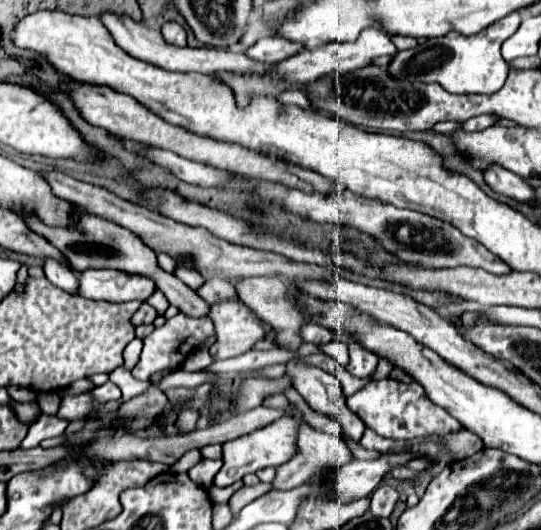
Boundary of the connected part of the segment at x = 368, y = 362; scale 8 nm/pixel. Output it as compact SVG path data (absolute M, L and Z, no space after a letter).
M350 342L348 348L350 348L350 366L348 366L348 372L358 376L358 378L370 378L374 368L376 368L376 364L378 364L376 354L368 354L368 350L364 350L356 342Z

